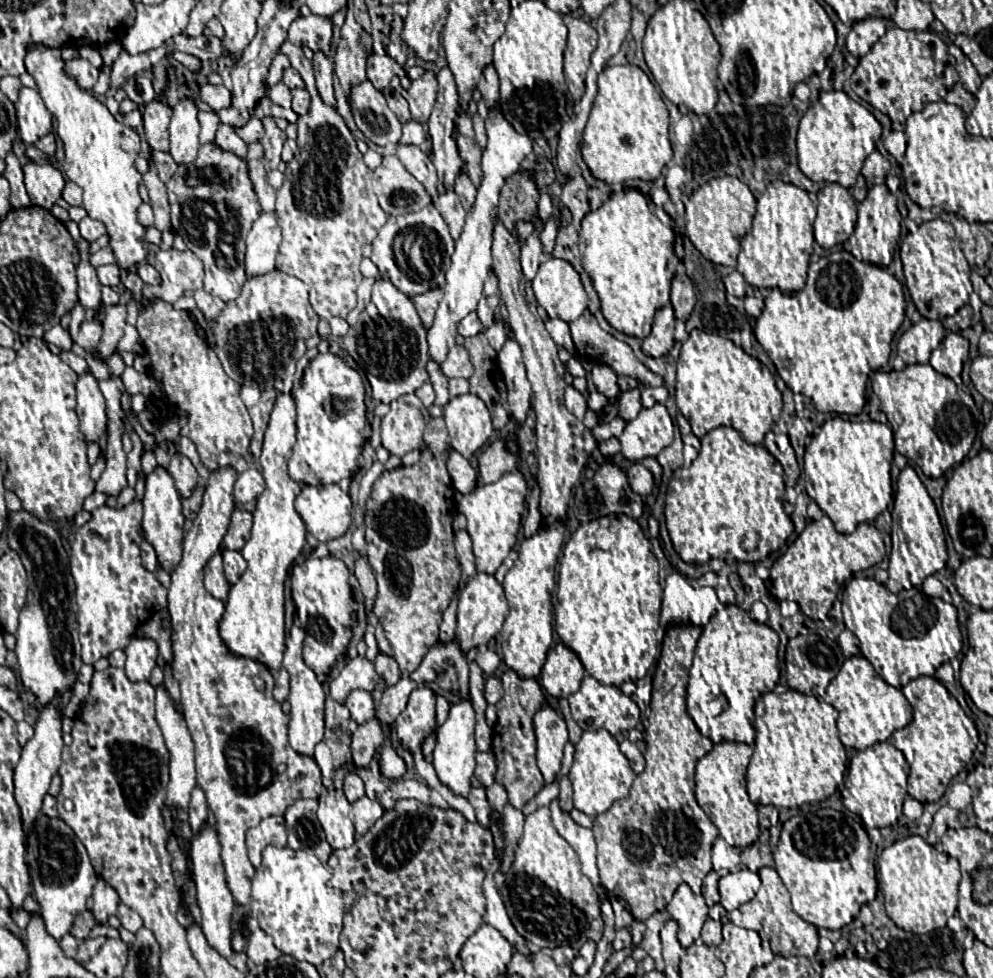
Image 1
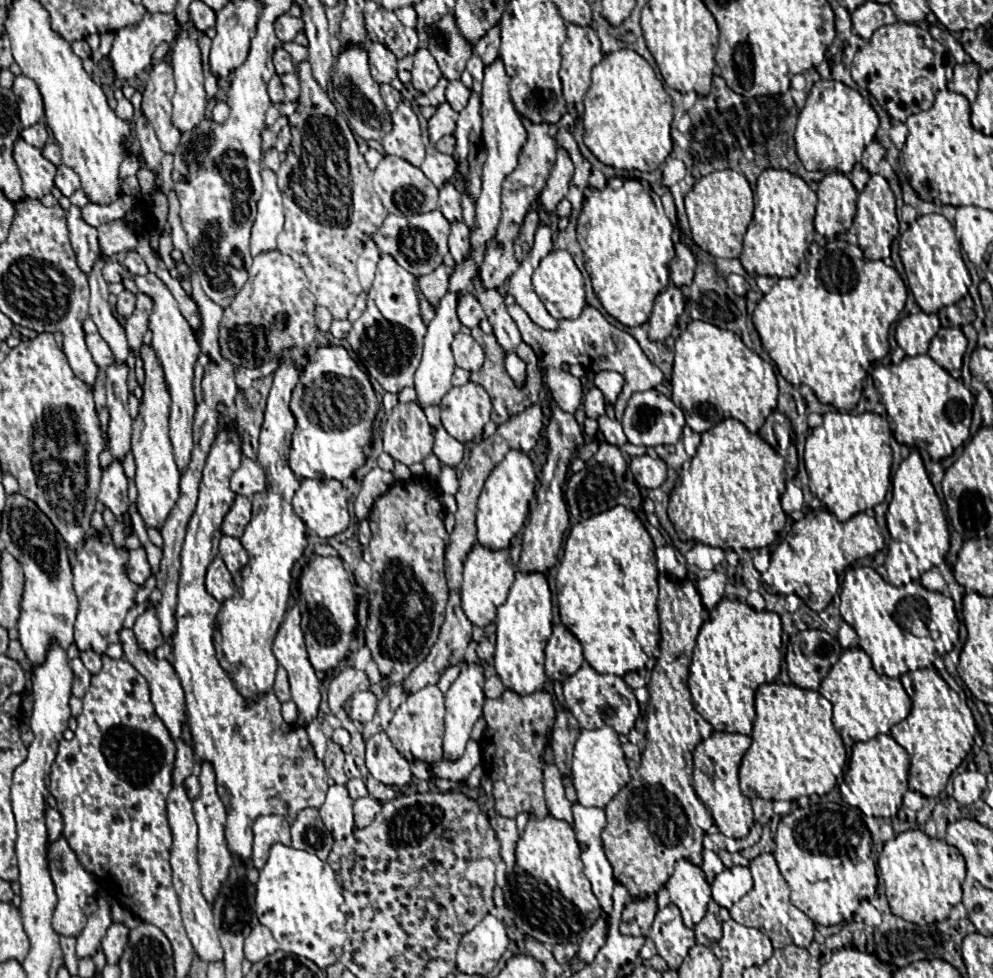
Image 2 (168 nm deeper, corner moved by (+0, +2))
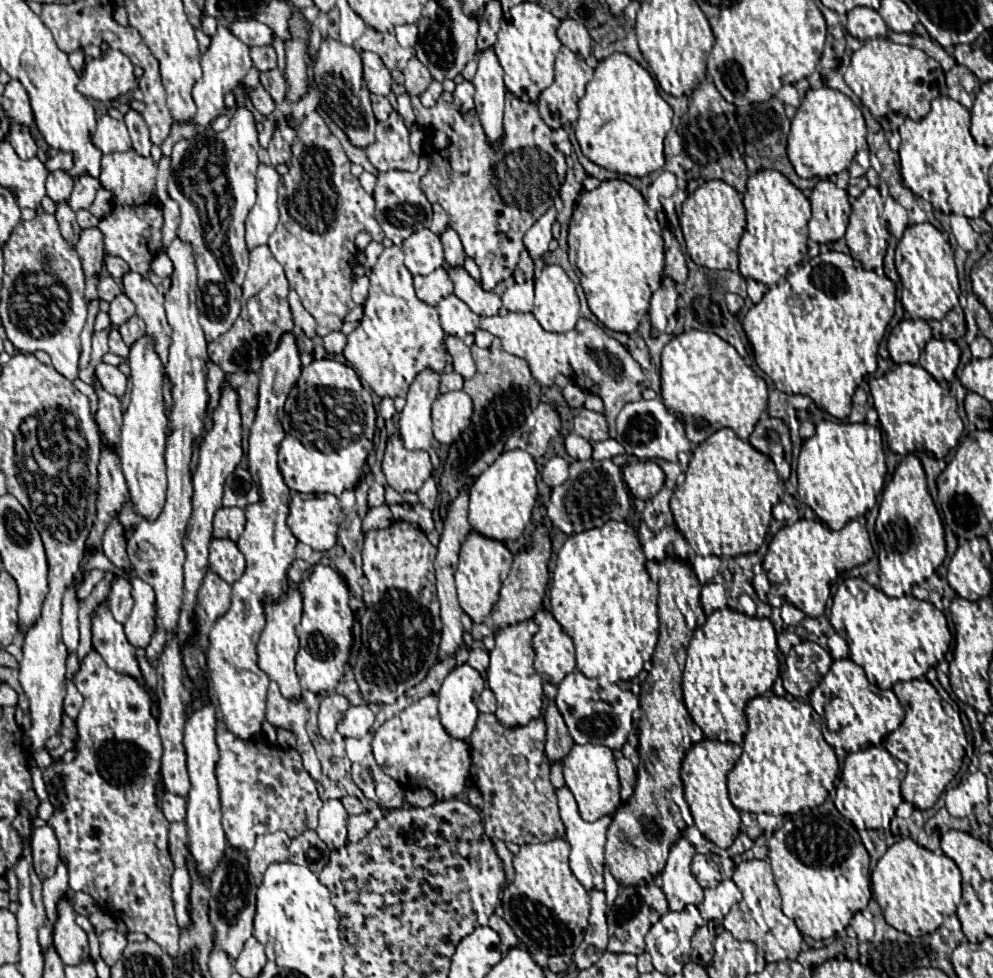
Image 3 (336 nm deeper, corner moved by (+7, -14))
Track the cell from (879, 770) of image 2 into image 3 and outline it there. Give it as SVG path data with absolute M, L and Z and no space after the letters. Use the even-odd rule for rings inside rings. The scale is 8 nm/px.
M869 746L861 752L849 754L842 765L840 781L836 786L835 807L857 830L889 829L895 808L903 802L899 786L905 778L905 770L905 764L893 758L883 746Z

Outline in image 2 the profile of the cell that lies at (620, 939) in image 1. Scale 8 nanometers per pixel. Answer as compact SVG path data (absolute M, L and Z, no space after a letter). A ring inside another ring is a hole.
M654 894L648 898L630 900L622 912L620 932L630 934L630 936L646 936L652 922L654 922L656 910L658 908L656 908L656 896Z

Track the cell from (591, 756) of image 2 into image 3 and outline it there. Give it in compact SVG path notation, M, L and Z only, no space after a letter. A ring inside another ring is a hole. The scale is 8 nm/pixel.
M575 744L567 758L563 760L563 774L565 774L565 784L573 792L575 802L579 806L579 814L587 822L595 822L601 816L609 816L617 810L621 804L619 796L619 776L617 776L617 766L613 752L601 744Z

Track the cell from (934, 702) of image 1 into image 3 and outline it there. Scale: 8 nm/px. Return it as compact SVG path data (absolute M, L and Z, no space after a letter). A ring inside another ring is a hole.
M917 678L917 680L909 680L909 682L899 682L893 688L893 692L899 698L901 706L905 708L905 720L903 720L903 724L895 732L891 732L885 738L885 748L895 758L899 758L901 762L905 762L905 766L907 766L907 776L901 782L901 794L903 794L903 798L911 806L915 806L919 810L929 810L939 800L939 796L945 790L945 786L955 778L955 774L961 768L965 750L963 750L963 746L957 740L956 731L964 731L964 727L959 712L954 710L950 704L946 703L937 694L937 690L925 678Z

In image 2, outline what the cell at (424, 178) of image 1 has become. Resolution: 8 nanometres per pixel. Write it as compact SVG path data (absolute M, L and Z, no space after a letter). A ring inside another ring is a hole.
M400 102L398 108L390 114L392 116L392 132L386 134L380 142L386 154L400 156L416 166L424 162L424 144L420 138L420 124L418 116L410 108L408 102Z

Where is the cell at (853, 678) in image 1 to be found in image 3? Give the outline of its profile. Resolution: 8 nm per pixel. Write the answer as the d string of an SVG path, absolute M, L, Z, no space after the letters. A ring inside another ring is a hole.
M849 658L833 662L829 674L811 692L811 706L821 716L825 740L835 746L835 736L839 736L841 746L847 752L859 752L867 746L879 746L885 736L899 728L905 716L893 690L879 690L877 686L869 684L863 668L853 664L853 660Z

